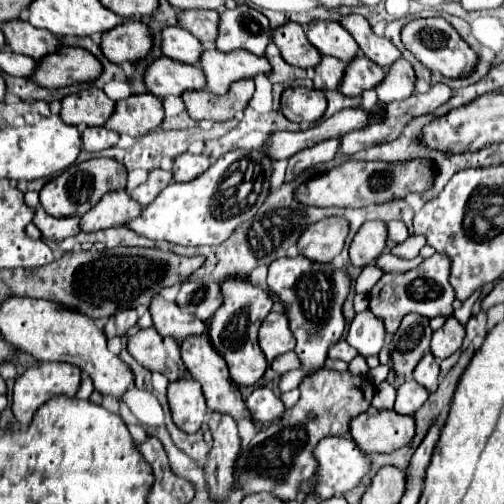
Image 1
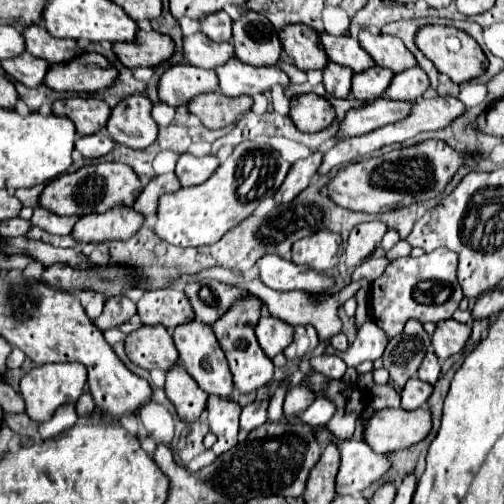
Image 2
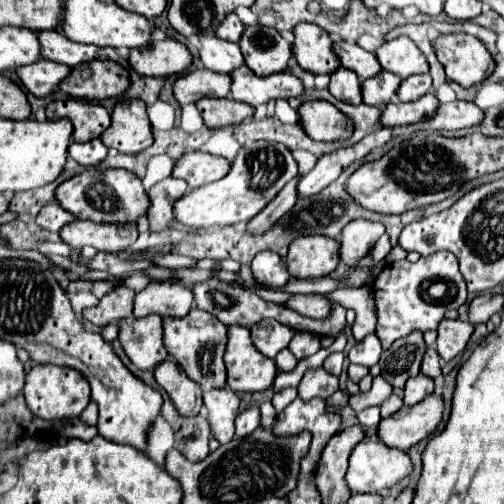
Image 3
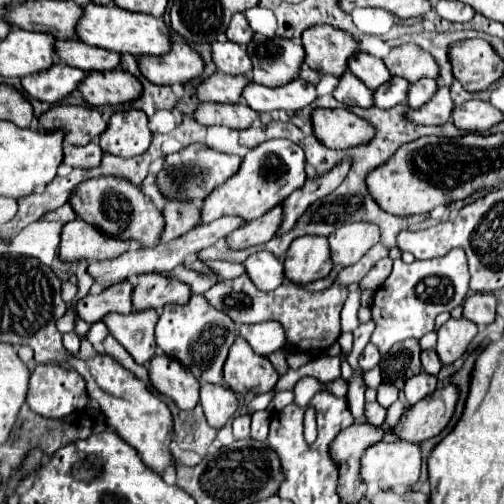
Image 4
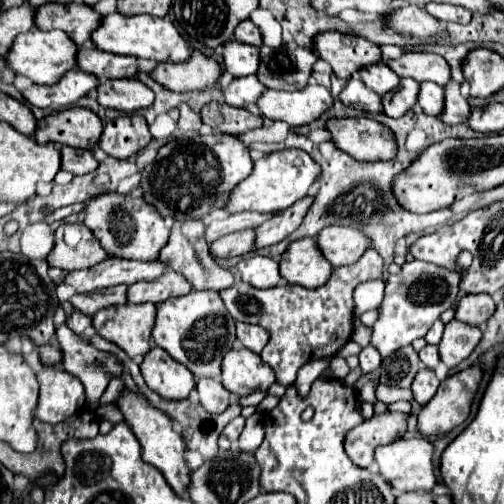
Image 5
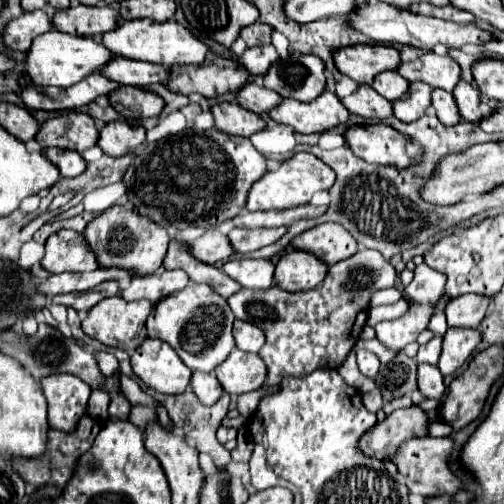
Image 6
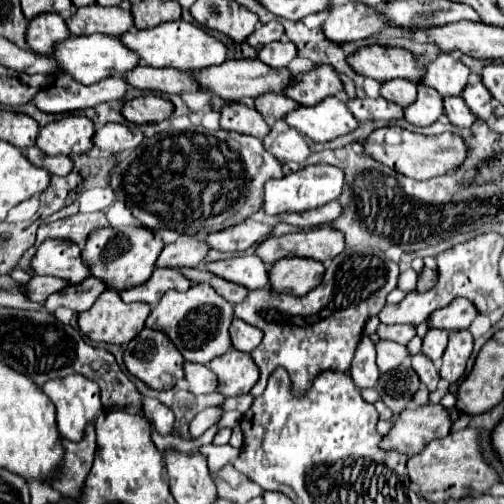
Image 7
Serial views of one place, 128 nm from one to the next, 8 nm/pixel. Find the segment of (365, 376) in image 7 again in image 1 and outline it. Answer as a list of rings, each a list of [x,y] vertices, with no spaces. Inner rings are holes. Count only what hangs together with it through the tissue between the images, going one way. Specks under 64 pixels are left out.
[[[364,310],[364,312],[356,314],[356,318],[348,330],[346,342],[350,346],[354,346],[360,356],[368,358],[368,356],[378,356],[378,352],[384,346],[384,338],[386,338],[386,332],[384,332],[382,320],[372,316],[372,312]]]

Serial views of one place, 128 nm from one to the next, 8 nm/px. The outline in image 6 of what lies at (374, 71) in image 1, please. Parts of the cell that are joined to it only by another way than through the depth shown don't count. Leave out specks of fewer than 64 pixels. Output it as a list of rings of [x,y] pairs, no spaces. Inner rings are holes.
[[[410,84],[406,96],[392,102],[392,108],[398,120],[414,122],[426,114],[430,104],[432,104],[432,88],[428,84]]]

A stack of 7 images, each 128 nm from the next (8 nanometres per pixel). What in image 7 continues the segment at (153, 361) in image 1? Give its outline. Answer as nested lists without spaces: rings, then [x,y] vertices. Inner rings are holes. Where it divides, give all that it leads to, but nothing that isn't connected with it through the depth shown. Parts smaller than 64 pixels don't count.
[[[104,290],[98,300],[92,304],[90,310],[82,312],[78,316],[78,326],[84,336],[88,336],[94,342],[106,342],[106,344],[126,344],[132,340],[142,328],[146,318],[150,316],[150,306],[144,302],[122,302],[120,294],[116,290]]]

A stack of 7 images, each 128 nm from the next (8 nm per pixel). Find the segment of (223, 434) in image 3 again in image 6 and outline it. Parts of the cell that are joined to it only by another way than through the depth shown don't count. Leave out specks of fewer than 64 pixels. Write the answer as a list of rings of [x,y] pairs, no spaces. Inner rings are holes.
[[[194,372],[190,378],[190,386],[192,386],[194,394],[200,398],[200,402],[206,406],[214,404],[222,394],[222,386],[220,386],[218,378],[210,372]]]

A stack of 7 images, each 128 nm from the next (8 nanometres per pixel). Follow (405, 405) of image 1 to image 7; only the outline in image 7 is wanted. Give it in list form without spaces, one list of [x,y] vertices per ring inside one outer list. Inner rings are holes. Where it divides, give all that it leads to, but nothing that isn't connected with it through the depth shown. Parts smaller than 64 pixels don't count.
[[[420,352],[420,354],[412,356],[412,368],[418,374],[418,378],[422,380],[422,384],[426,384],[426,388],[430,392],[434,392],[436,390],[436,384],[440,380],[438,368],[434,366],[434,362],[428,360],[428,356],[422,356],[422,352]]]

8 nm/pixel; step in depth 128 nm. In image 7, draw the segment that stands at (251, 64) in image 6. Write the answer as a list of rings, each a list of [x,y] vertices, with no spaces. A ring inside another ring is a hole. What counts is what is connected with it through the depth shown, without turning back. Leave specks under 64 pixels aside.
[[[278,40],[272,44],[266,44],[260,52],[258,52],[258,60],[262,60],[264,64],[272,66],[272,68],[286,68],[298,54],[298,48],[294,42],[286,40]]]

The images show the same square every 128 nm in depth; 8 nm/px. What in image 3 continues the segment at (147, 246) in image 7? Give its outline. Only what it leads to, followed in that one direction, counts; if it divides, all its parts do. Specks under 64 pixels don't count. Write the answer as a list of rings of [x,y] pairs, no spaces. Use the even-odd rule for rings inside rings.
[[[90,168],[56,188],[60,206],[72,212],[80,220],[92,220],[98,224],[136,224],[138,218],[148,214],[150,200],[142,186],[142,180],[128,170],[98,170]]]

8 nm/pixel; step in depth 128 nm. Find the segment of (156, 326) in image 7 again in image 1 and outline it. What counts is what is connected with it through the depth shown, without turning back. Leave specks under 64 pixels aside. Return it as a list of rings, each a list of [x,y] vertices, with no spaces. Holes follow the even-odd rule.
[[[198,334],[198,336],[186,336],[180,342],[180,350],[182,350],[182,360],[186,364],[186,370],[190,372],[190,376],[194,380],[198,380],[202,384],[204,390],[204,398],[210,410],[216,412],[224,412],[234,416],[234,420],[238,418],[248,418],[248,410],[244,408],[244,400],[240,396],[240,390],[236,384],[232,384],[228,366],[224,362],[224,358],[216,352],[216,348],[210,344],[210,338],[206,334]]]

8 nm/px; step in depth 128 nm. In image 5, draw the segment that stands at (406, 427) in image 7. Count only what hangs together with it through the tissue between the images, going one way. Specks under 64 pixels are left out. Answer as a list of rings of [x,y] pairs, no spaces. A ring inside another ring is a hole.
[[[386,412],[380,416],[372,416],[364,424],[348,432],[344,442],[346,454],[356,466],[366,468],[374,462],[374,452],[378,446],[392,444],[394,440],[400,440],[404,436],[406,424],[408,414],[404,412]]]

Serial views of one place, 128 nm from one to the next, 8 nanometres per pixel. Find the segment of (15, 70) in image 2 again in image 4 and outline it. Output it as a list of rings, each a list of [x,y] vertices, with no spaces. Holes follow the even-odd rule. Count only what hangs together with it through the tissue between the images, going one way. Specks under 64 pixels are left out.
[[[56,62],[56,68],[50,68],[48,72],[40,72],[36,76],[24,76],[22,88],[26,94],[40,102],[56,104],[72,94],[72,90],[78,88],[78,84],[86,78],[86,72],[80,68],[72,68],[64,62]]]

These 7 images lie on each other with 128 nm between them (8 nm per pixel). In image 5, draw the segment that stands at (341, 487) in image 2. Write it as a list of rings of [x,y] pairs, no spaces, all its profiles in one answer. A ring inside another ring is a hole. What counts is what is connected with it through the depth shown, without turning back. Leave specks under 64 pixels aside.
[[[404,438],[396,440],[388,446],[376,448],[376,466],[378,472],[392,484],[398,492],[432,492],[438,484],[438,478],[434,474],[434,444],[426,438]]]

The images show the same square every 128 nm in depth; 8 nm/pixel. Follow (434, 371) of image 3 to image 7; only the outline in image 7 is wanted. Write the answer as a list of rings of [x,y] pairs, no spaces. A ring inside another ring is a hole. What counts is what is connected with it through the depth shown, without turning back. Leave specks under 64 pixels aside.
[[[430,328],[428,334],[424,336],[424,342],[422,342],[422,354],[428,356],[430,360],[438,362],[446,350],[446,344],[448,344],[448,332]]]

